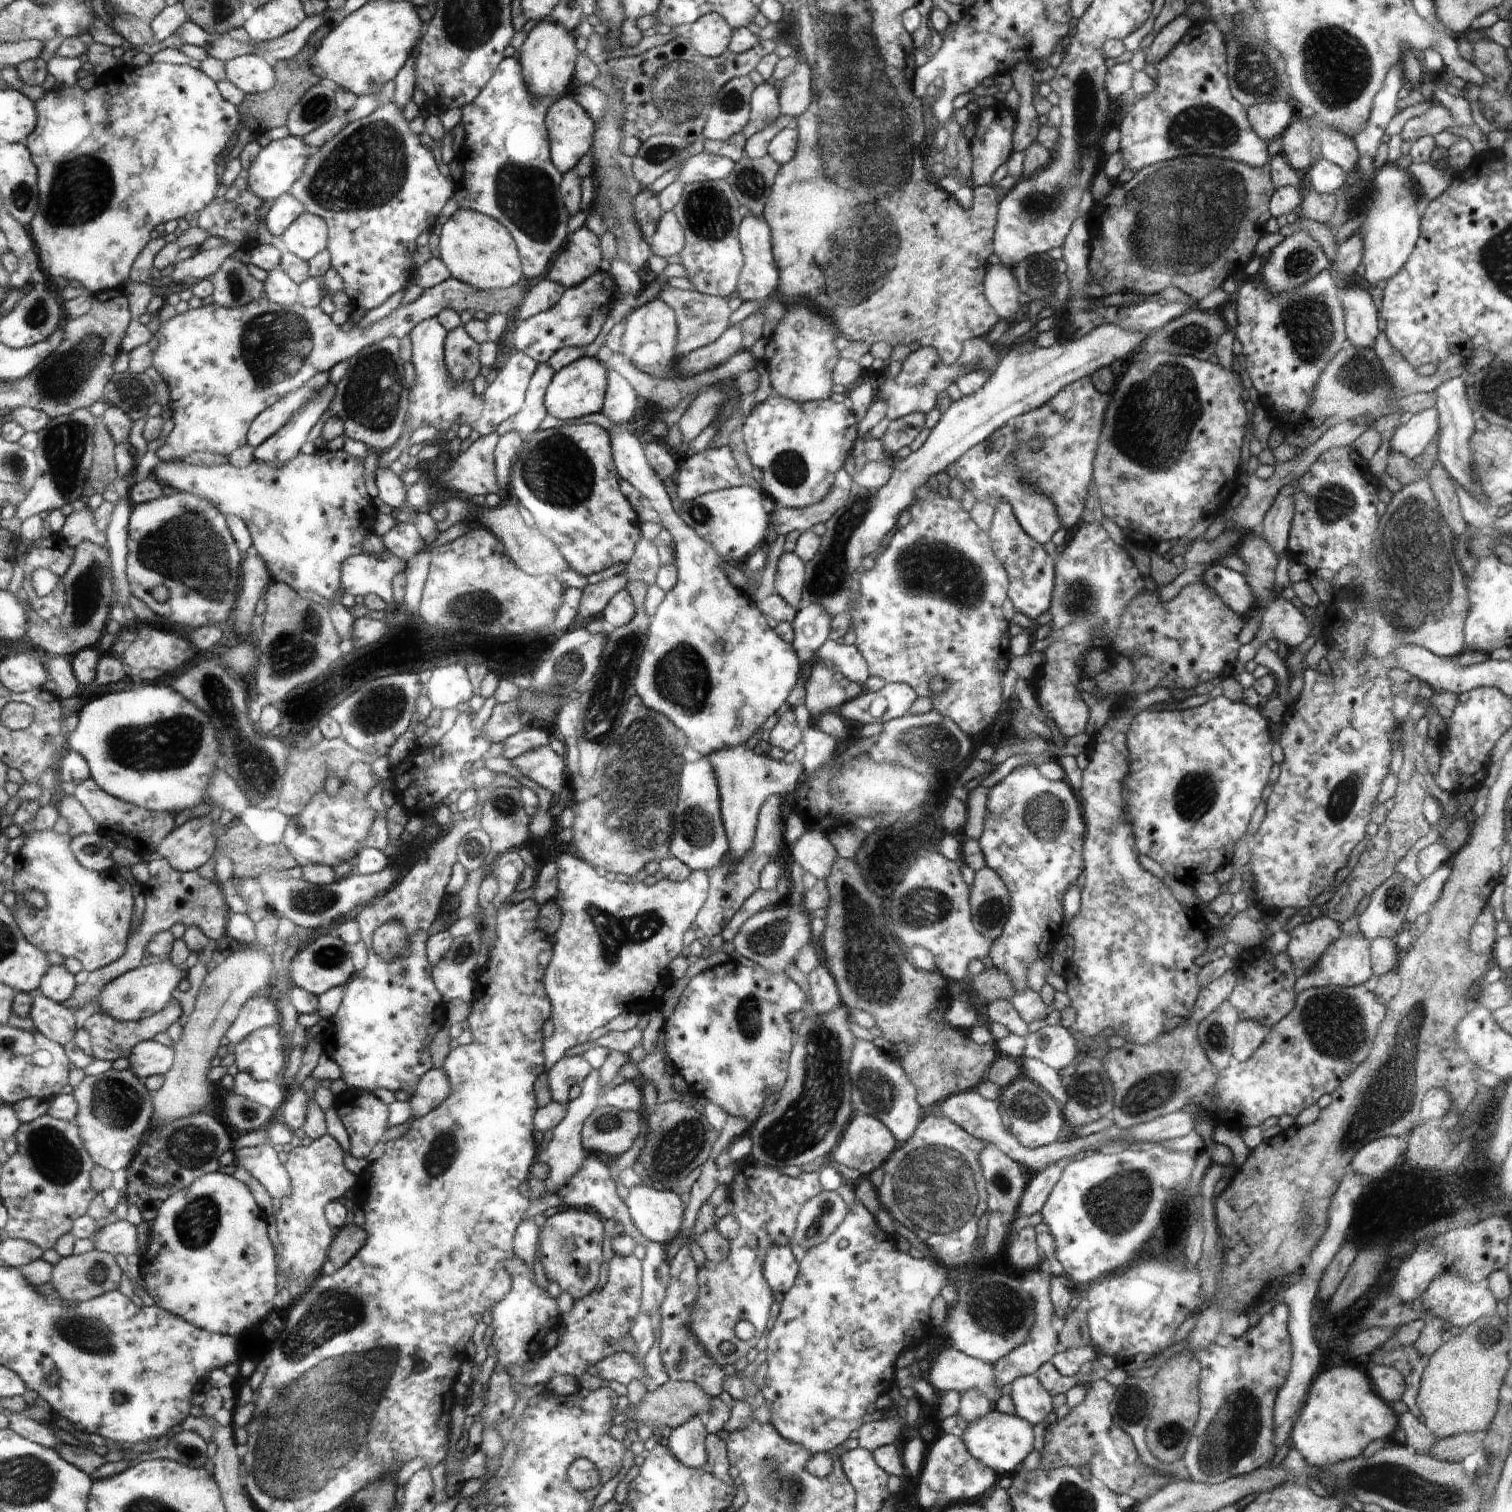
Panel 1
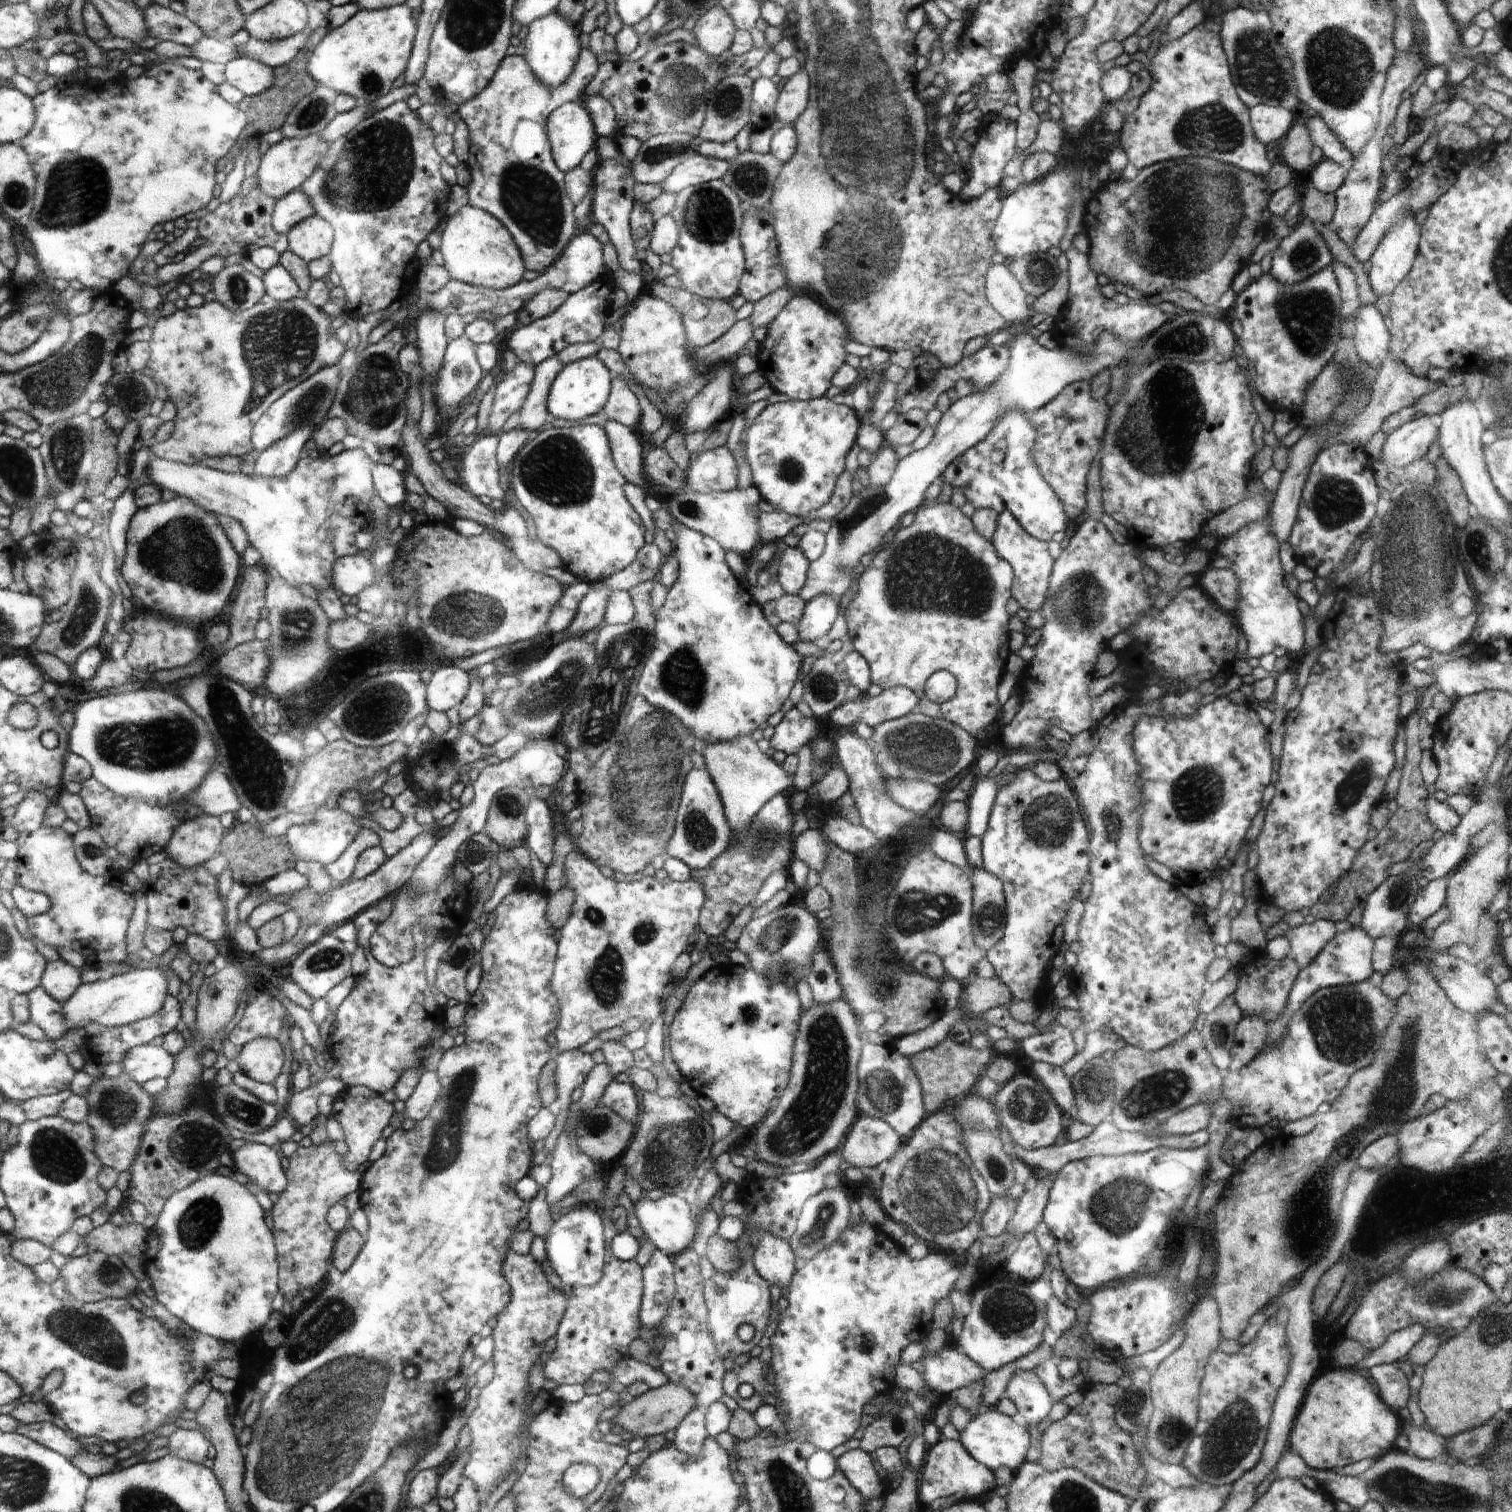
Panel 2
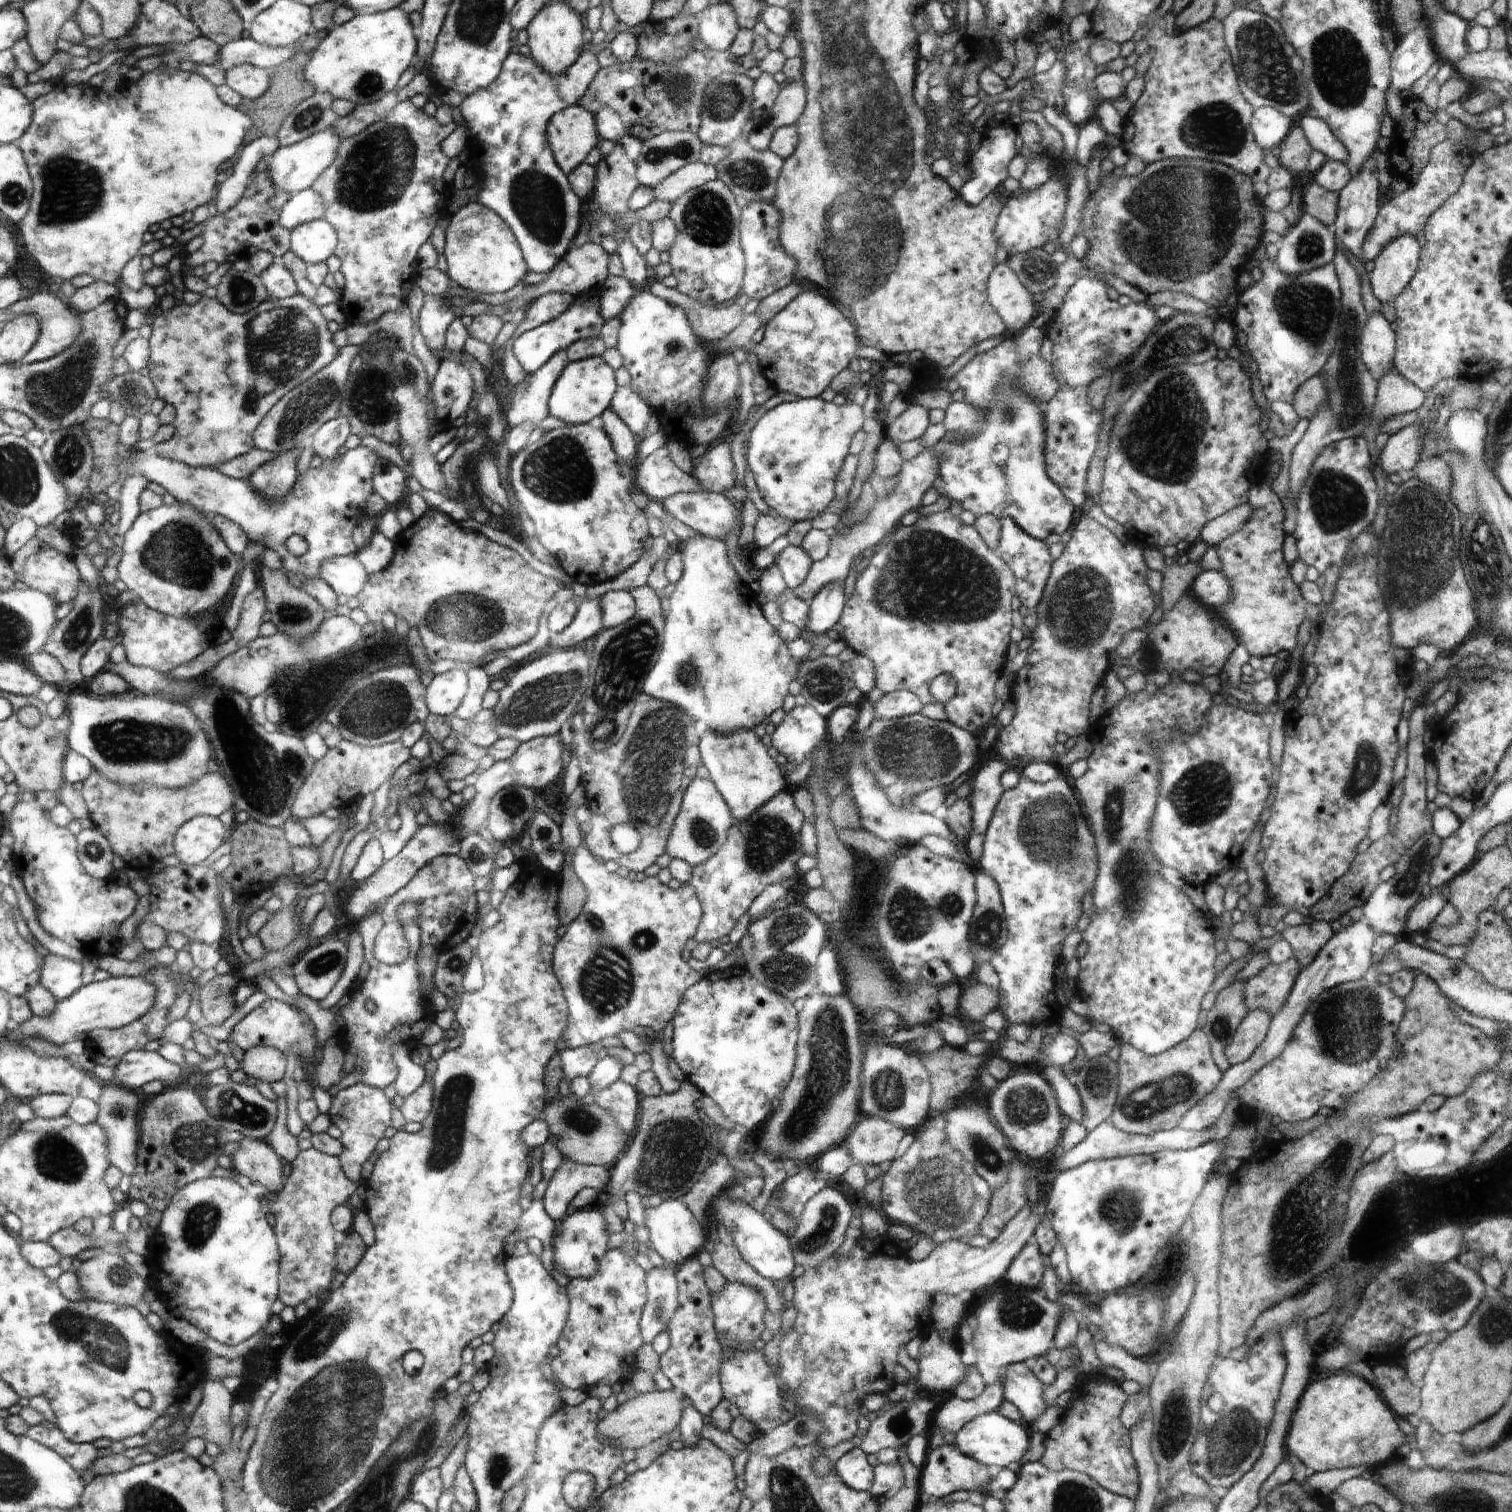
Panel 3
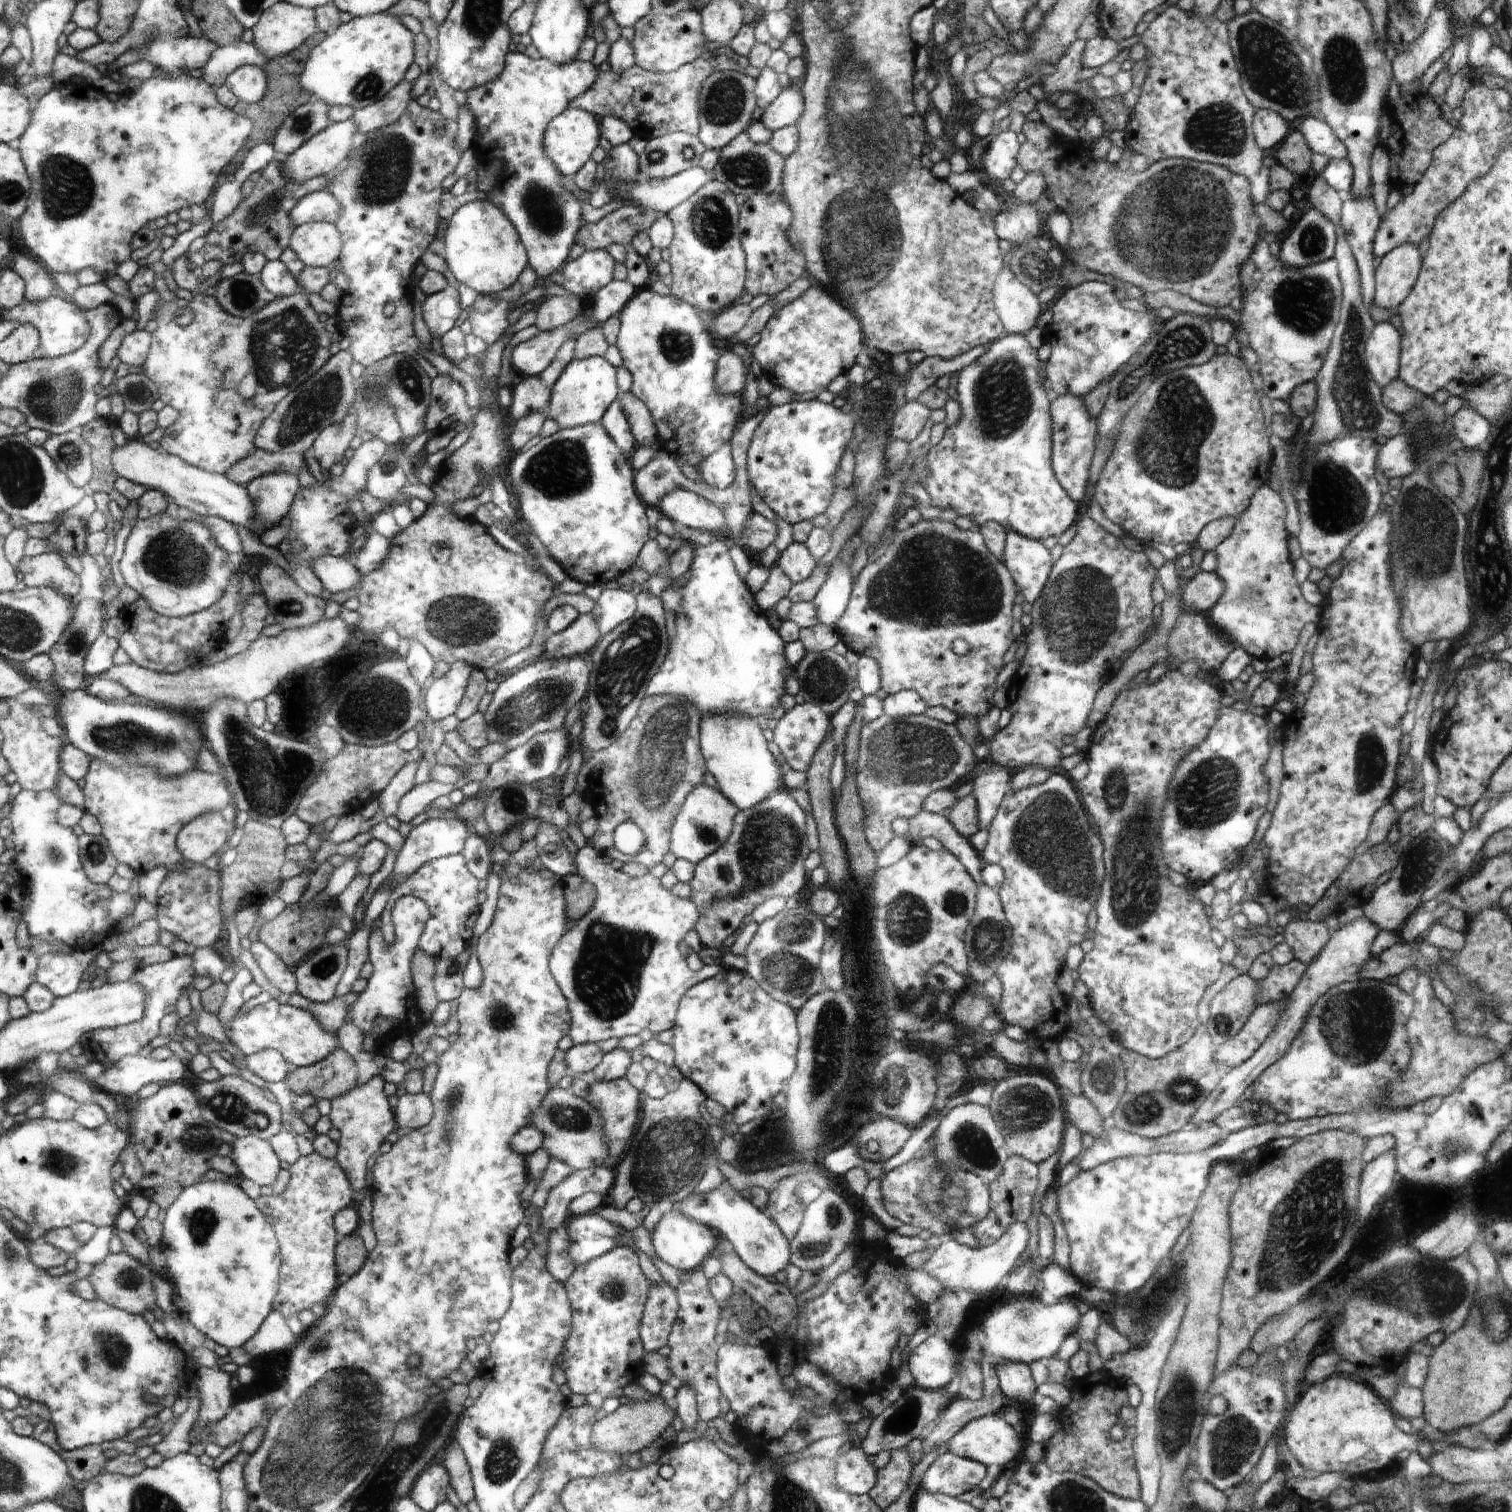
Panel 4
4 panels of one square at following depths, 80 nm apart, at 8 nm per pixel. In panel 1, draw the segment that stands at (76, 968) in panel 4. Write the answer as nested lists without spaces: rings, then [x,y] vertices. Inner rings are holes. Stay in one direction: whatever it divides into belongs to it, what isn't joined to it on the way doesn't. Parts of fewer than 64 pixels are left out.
[[[65,963],[52,965],[49,973],[44,977],[40,993],[57,1000],[59,1003],[70,1001],[79,987],[76,975],[68,970]]]

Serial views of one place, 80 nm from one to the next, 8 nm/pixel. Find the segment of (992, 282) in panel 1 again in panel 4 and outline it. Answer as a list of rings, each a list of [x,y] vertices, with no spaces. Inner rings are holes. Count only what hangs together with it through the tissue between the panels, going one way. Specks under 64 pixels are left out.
[[[1008,259],[997,278],[998,282],[993,286],[993,302],[998,302],[996,310],[1001,321],[1009,334],[1028,334],[1043,314],[1037,294],[1012,274]]]

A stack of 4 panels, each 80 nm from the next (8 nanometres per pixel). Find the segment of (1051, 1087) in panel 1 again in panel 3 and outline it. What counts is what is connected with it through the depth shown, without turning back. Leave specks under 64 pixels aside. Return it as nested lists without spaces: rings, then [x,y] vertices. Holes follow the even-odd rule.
[[[1042,1066],[1046,1073],[1046,1078],[1049,1078],[1050,1084],[1057,1094],[1057,1102],[1061,1104],[1062,1110],[1071,1121],[1082,1123],[1085,1119],[1084,1105],[1081,1096],[1078,1094],[1076,1087],[1072,1081],[1069,1081],[1059,1068],[1052,1066]]]

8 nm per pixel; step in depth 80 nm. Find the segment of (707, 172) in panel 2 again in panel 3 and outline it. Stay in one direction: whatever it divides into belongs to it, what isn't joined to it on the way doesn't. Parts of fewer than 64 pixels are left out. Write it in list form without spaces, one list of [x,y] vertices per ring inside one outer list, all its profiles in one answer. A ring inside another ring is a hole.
[[[698,160],[685,164],[676,173],[672,173],[669,177],[666,177],[664,181],[646,187],[651,190],[651,202],[664,201],[673,204],[674,201],[678,201],[689,191],[698,189],[703,184],[716,178],[717,168]]]

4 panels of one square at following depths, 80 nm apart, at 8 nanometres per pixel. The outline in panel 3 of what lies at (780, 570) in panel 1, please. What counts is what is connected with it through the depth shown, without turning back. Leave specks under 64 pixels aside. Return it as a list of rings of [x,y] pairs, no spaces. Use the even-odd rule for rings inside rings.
[[[789,544],[776,557],[774,564],[781,570],[787,582],[787,588],[793,589],[801,584],[813,566],[813,559],[802,546]]]

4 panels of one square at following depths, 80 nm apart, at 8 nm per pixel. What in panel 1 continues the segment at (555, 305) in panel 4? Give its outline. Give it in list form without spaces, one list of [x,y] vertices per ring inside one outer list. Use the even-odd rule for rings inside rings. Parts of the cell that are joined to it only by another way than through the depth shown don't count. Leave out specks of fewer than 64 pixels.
[[[546,278],[540,282],[536,280],[536,284],[529,290],[525,300],[518,306],[518,318],[526,320],[552,308],[560,300],[565,289],[565,286],[546,280]]]

